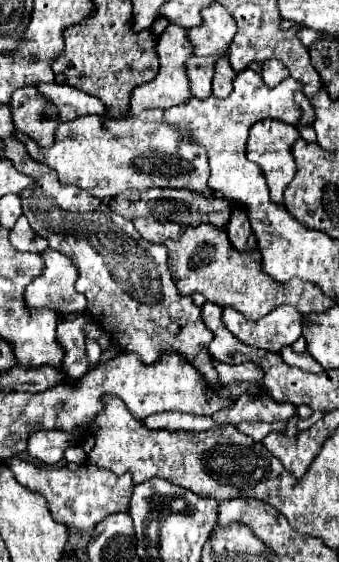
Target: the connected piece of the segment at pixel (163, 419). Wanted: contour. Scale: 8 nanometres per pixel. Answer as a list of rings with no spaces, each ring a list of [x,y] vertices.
[[[182,412],[152,414],[144,420],[144,424],[154,430],[210,430],[218,426],[212,418],[200,418],[200,416],[182,414]]]

